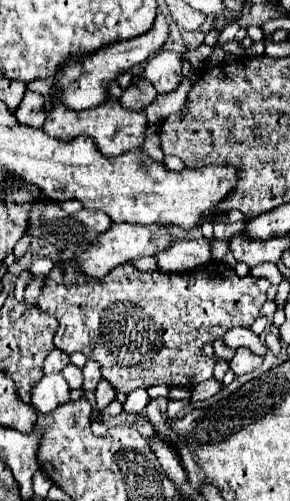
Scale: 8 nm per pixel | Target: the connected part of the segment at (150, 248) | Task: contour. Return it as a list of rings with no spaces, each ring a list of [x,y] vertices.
[[[113,224],[111,230],[107,230],[103,236],[99,236],[85,252],[77,254],[75,260],[79,262],[81,272],[85,272],[87,276],[101,278],[109,270],[113,270],[113,268],[117,268],[129,260],[137,260],[143,256],[157,256],[161,250],[167,250],[173,242],[175,242],[175,238],[171,236],[169,226],[163,226],[163,224],[149,224],[149,226]]]

